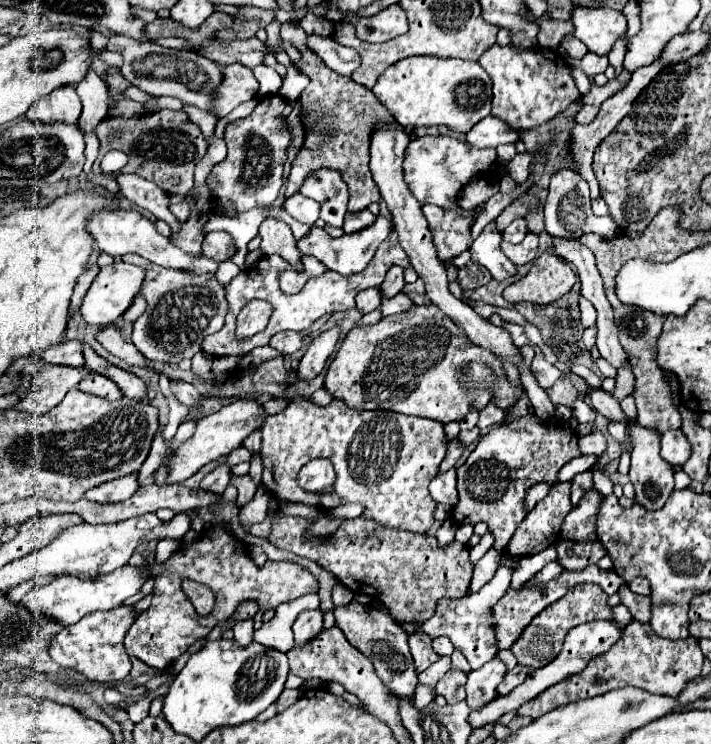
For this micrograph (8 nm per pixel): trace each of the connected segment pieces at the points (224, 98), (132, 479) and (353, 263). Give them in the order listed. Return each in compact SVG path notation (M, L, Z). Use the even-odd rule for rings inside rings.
M228 64L224 66L224 82L218 88L218 104L214 104L214 114L218 118L230 114L242 102L252 100L258 92L260 84L252 72L252 68L244 64Z
M132 472L130 476L110 480L106 484L100 484L98 488L92 488L90 492L86 492L86 498L92 502L122 502L122 500L134 496L138 488L140 488L138 472Z
M378 214L376 220L374 220L374 224L370 224L368 228L364 228L364 230L360 230L360 232L354 232L354 234L344 234L344 236L340 236L340 238L330 238L330 236L324 232L324 228L318 228L318 226L314 224L314 226L310 228L310 232L308 232L304 238L298 240L298 250L300 250L302 254L316 256L316 258L318 258L320 262L324 262L330 270L334 270L334 272L338 272L338 274L350 276L350 274L362 272L362 270L368 266L368 262L370 262L370 260L374 258L374 254L376 254L378 244L382 244L382 242L388 238L390 232L392 232L390 220L384 218L382 214Z

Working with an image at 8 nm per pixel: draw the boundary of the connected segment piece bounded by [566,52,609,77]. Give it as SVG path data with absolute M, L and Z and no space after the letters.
M588 52L582 59L576 60L576 62L568 62L568 60L566 62L570 66L579 67L590 77L604 73L609 66L609 59L607 56L597 56L592 52Z

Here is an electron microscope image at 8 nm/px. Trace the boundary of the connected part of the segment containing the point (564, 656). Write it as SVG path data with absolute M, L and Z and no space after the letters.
M594 620L594 622L586 622L586 624L582 624L582 626L572 628L572 630L566 634L566 640L564 640L564 644L562 644L560 654L558 654L550 664L546 664L546 666L542 666L542 668L538 668L538 670L532 670L532 672L526 676L526 680L524 680L520 686L516 686L510 694L498 696L496 700L492 700L490 704L486 704L484 708L474 710L474 712L470 714L470 724L472 724L472 728L480 728L480 726L486 726L486 724L494 724L502 714L518 710L520 704L524 704L526 700L532 700L534 696L538 696L540 692L544 692L544 690L550 688L552 684L564 680L566 676L570 676L570 674L574 674L574 672L580 672L580 668L584 668L592 656L598 656L598 654L606 652L620 636L622 636L622 628L618 626L616 620Z

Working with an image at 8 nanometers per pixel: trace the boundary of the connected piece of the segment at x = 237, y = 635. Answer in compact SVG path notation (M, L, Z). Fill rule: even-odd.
M242 620L242 622L236 622L232 630L234 630L234 640L236 640L240 646L248 646L248 644L252 642L252 632L254 632L252 620Z

